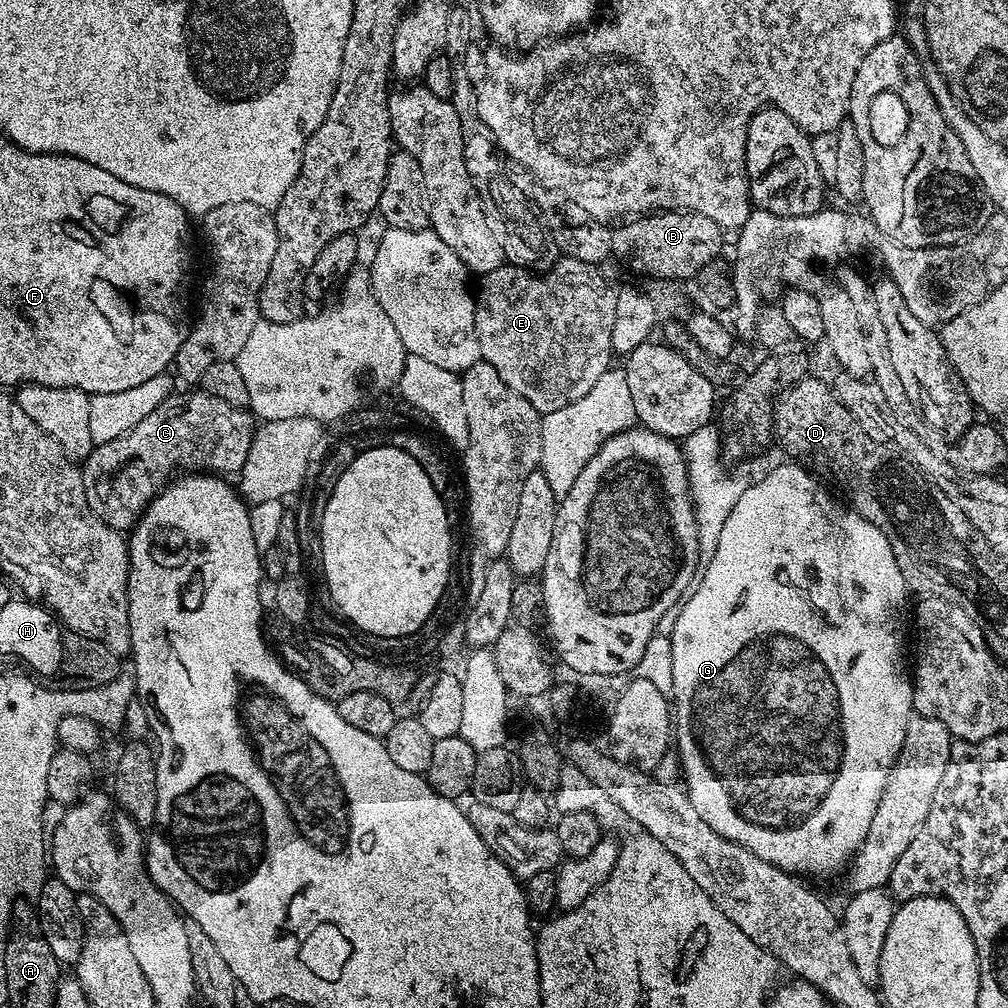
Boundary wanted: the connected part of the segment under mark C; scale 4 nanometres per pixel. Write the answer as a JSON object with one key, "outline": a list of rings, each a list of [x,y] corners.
{"outline":[[[203,390],[195,391],[177,391],[167,396],[162,406],[158,406],[158,410],[153,410],[151,414],[146,414],[146,418],[138,422],[138,426],[126,430],[126,434],[113,438],[110,442],[95,445],[88,458],[83,461],[86,502],[90,502],[90,510],[101,513],[112,528],[131,529],[143,516],[149,502],[159,494],[165,484],[169,483],[170,477],[181,470],[203,470],[208,474],[236,474],[243,468],[250,454],[250,446],[254,442],[254,434],[258,427],[257,417],[253,416],[248,408],[230,406],[230,402],[214,398],[214,394]]]}

